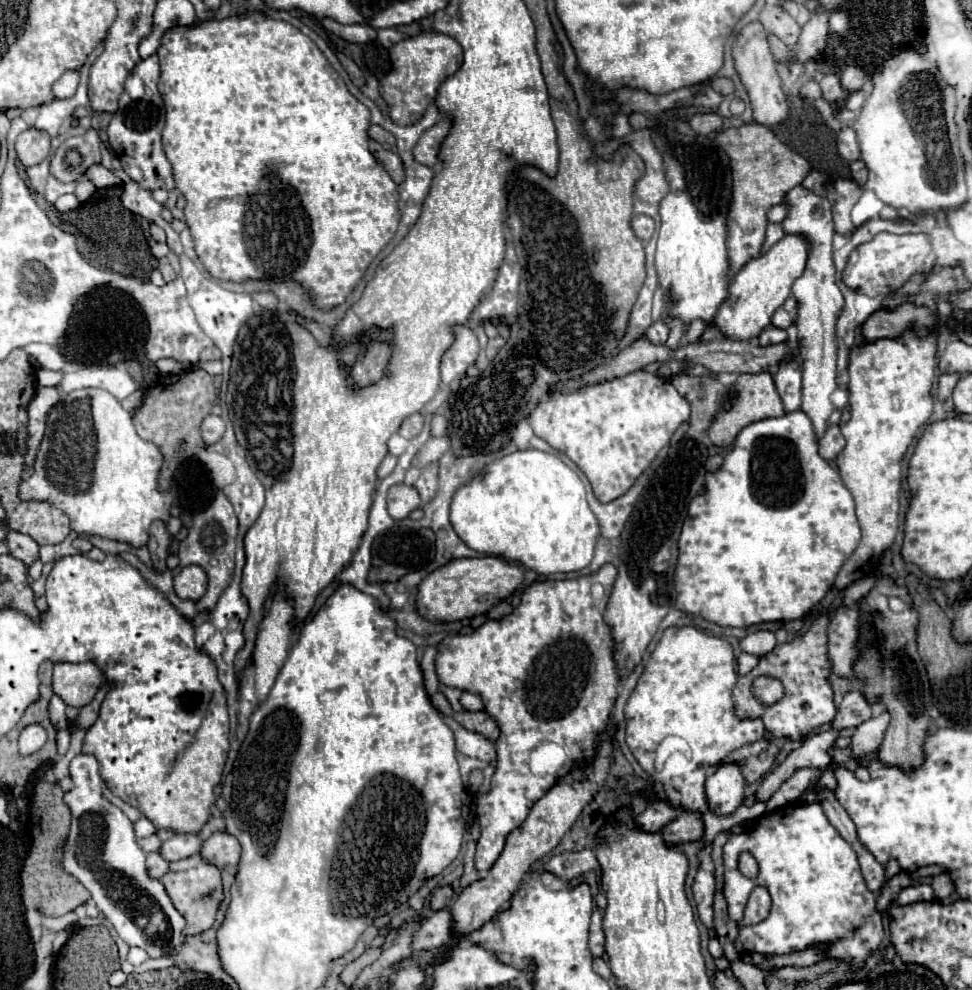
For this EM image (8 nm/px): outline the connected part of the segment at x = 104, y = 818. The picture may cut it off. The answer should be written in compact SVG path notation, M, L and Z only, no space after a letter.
M78 754L70 762L70 776L74 780L74 788L70 792L66 792L64 800L72 810L72 826L70 826L66 844L64 844L62 870L66 874L74 876L90 892L98 910L112 922L118 936L128 946L140 946L152 958L172 954L176 944L180 944L180 940L182 940L184 918L172 906L172 900L168 898L164 884L148 874L146 852L140 848L140 844L136 840L132 822L126 818L126 814L120 808L116 808L114 804L110 804L102 798L102 778L98 774L98 760L90 754Z

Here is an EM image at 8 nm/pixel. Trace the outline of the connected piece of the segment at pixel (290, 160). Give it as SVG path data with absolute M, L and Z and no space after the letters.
M252 10L244 14L234 14L222 20L206 20L190 26L172 26L164 32L158 48L160 58L160 80L158 90L166 108L166 126L162 132L162 144L168 162L172 164L174 180L178 190L186 198L186 224L196 242L196 254L206 266L206 270L218 280L244 282L248 278L268 278L268 280L298 280L316 300L316 306L330 310L346 300L354 290L358 280L364 276L370 262L378 252L390 242L398 228L398 192L396 184L390 180L382 164L368 150L368 126L370 112L360 104L346 88L344 80L330 66L320 48L304 36L296 26L284 20L274 20L266 12Z

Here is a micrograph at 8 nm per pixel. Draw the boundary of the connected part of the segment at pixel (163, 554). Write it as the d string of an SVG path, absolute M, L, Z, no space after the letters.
M154 522L150 526L150 540L148 540L148 550L152 556L152 566L156 572L166 570L166 558L168 558L168 548L172 542L172 534L166 530L162 522Z

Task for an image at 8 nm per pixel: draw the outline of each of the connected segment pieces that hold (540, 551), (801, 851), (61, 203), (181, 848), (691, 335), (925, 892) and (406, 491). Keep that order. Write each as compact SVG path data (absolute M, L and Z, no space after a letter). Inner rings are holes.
M516 450L490 462L478 480L462 484L450 504L450 522L460 540L480 554L504 556L520 562L538 574L576 572L590 564L598 540L598 522L586 502L586 488L580 476L558 456L540 450Z
M798 804L798 806L782 806L770 814L760 816L752 828L742 830L740 834L732 834L724 846L724 896L730 904L730 920L744 918L744 906L752 888L764 886L772 896L770 916L764 922L754 926L742 926L734 946L740 954L794 954L806 950L806 946L826 942L830 944L828 956L832 958L850 958L854 968L864 966L864 960L870 952L874 952L882 942L882 918L876 912L874 902L870 902L870 890L862 878L858 860L854 850L846 844L846 840L838 834L838 830L828 822L820 804ZM748 850L758 862L758 876L754 880L746 878L738 870L738 854Z
M64 194L64 196L60 196L60 198L56 200L54 206L56 206L58 212L68 212L68 210L74 210L78 204L80 204L80 202L76 200L74 194Z
M176 834L174 838L162 842L160 852L166 856L168 862L172 860L182 860L198 854L202 848L202 838L198 834Z
M694 320L688 328L686 328L686 332L682 334L682 344L688 344L688 342L698 342L698 338L702 336L702 332L704 332L704 324L700 322L700 320Z
M918 884L918 886L908 886L908 888L904 888L900 894L898 894L898 898L896 898L896 902L898 904L914 904L914 902L920 902L920 900L934 900L934 892L932 892L932 886L928 886L928 884Z
M396 484L388 490L388 512L394 520L404 520L416 508L420 508L420 496L414 486Z

